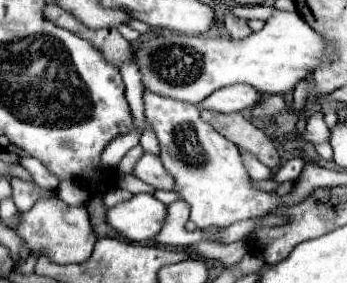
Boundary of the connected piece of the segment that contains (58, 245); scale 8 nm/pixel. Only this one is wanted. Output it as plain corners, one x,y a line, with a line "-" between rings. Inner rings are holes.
44,196
28,212
20,214
18,234
26,240
32,252
40,252
56,264
84,264
92,256
96,244
86,208
72,208
64,204
58,196

